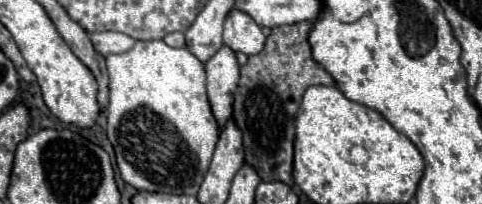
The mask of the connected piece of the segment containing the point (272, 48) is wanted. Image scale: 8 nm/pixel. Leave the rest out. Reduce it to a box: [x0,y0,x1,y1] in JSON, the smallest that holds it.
[234,21,336,185]

